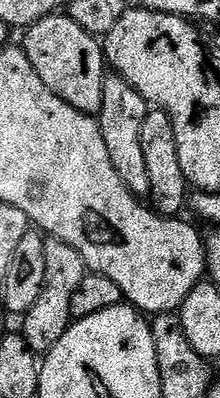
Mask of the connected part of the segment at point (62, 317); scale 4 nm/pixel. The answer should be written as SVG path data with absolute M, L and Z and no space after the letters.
M45 239L46 246L46 282L42 282L42 294L38 294L38 302L30 306L30 310L22 318L22 335L30 350L37 354L47 354L54 346L58 346L58 338L66 334L68 325L73 323L70 314L70 298L74 290L82 282L86 274L84 259L74 246L66 246L66 242Z

